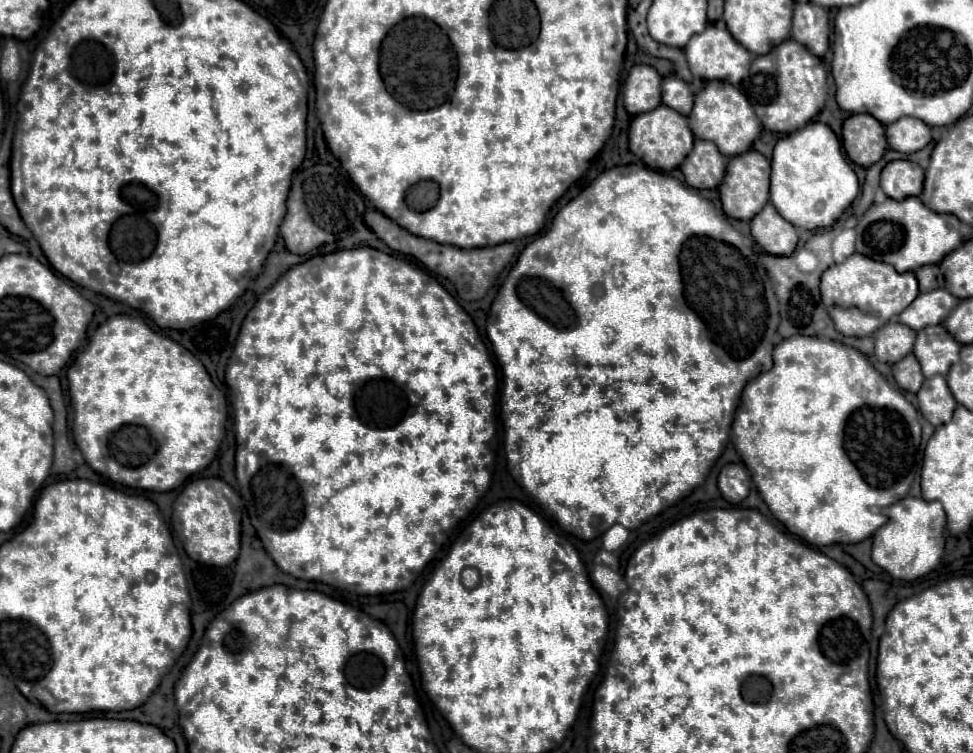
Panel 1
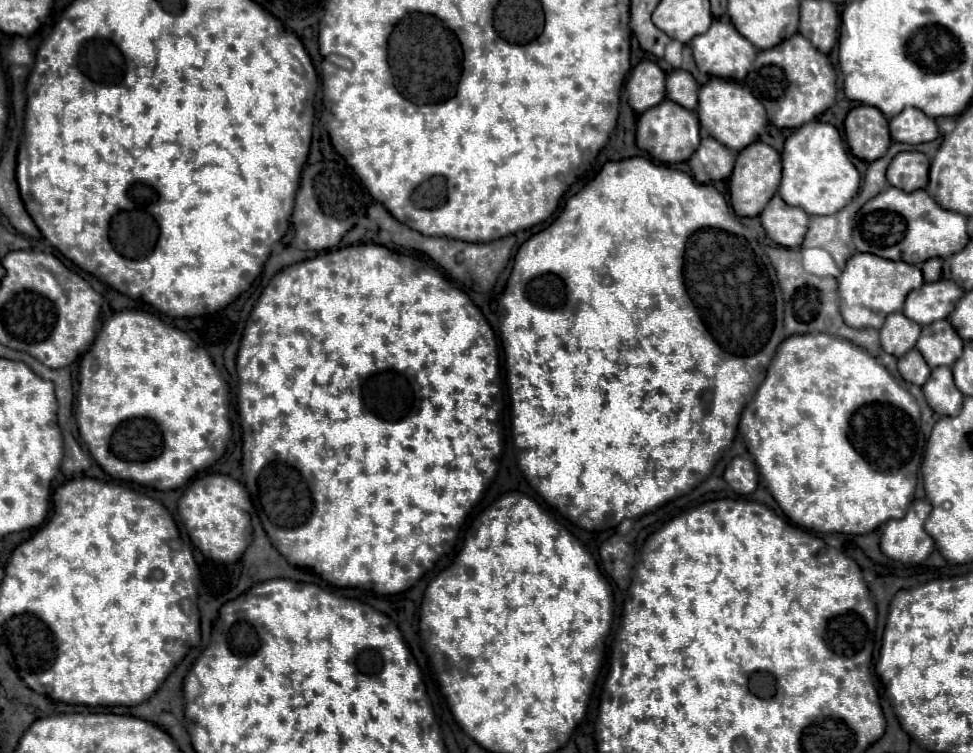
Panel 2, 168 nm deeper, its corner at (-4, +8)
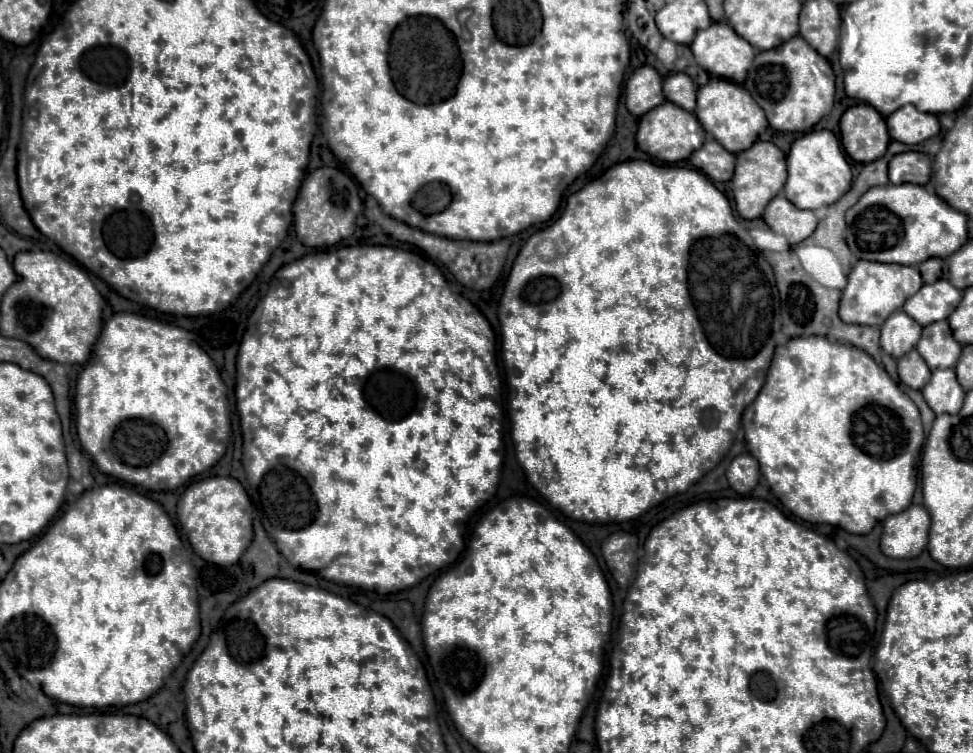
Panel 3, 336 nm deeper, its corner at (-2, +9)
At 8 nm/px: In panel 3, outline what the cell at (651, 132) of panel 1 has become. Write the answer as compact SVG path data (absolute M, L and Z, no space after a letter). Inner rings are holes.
M665 102L665 104L653 108L649 114L645 114L641 118L639 130L637 130L639 150L643 150L645 154L653 156L655 160L661 160L667 164L687 160L695 150L701 148L703 140L705 140L705 130L699 124L697 116L693 112L681 110L679 106L673 106L673 102Z

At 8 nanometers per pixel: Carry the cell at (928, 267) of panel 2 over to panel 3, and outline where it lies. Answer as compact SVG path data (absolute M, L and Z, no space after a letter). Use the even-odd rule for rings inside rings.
M929 258L919 266L919 272L923 276L923 282L937 282L939 278L943 278L943 262L939 258Z

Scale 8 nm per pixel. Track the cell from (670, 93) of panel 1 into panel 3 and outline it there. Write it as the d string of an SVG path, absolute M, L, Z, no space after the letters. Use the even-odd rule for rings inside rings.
M669 74L663 80L663 95L669 102L681 106L683 110L693 112L696 107L697 86L693 84L693 80L683 74Z

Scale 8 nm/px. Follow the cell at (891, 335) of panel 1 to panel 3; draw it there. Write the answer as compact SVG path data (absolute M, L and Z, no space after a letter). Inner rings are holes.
M897 310L881 326L881 348L893 358L901 358L915 348L921 338L921 330L921 324L913 322L913 318L903 310Z

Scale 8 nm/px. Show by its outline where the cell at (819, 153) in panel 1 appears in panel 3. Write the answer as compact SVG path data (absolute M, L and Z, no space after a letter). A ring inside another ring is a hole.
M813 130L801 136L793 142L791 152L787 156L787 172L789 178L785 182L785 196L797 206L807 210L817 210L821 206L835 204L845 190L851 186L851 168L847 164L847 158L835 138L829 130Z

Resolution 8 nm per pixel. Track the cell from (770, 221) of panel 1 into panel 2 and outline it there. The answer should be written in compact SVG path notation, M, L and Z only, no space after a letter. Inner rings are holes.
M775 195L759 217L765 233L777 245L789 247L789 249L801 247L803 235L807 231L807 221L809 221L809 215L803 209L791 207L783 203L779 195Z

